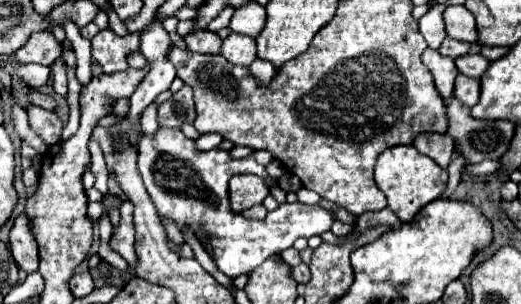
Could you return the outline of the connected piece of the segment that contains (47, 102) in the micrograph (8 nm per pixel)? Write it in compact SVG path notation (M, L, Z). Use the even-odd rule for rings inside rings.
M29 90L27 96L29 96L31 104L35 104L35 106L41 106L41 108L45 108L45 110L55 110L55 108L57 108L57 102L55 102L53 96L49 96L49 94L39 94L39 92L35 92L35 90Z

